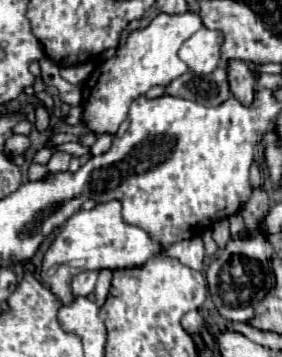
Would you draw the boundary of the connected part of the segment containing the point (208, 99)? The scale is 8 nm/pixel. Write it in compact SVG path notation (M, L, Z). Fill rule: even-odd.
M218 67L214 73L210 73L206 77L188 71L170 83L166 87L166 93L174 95L174 97L190 99L190 101L206 105L206 107L222 105L222 101L228 101L232 97L224 67Z

